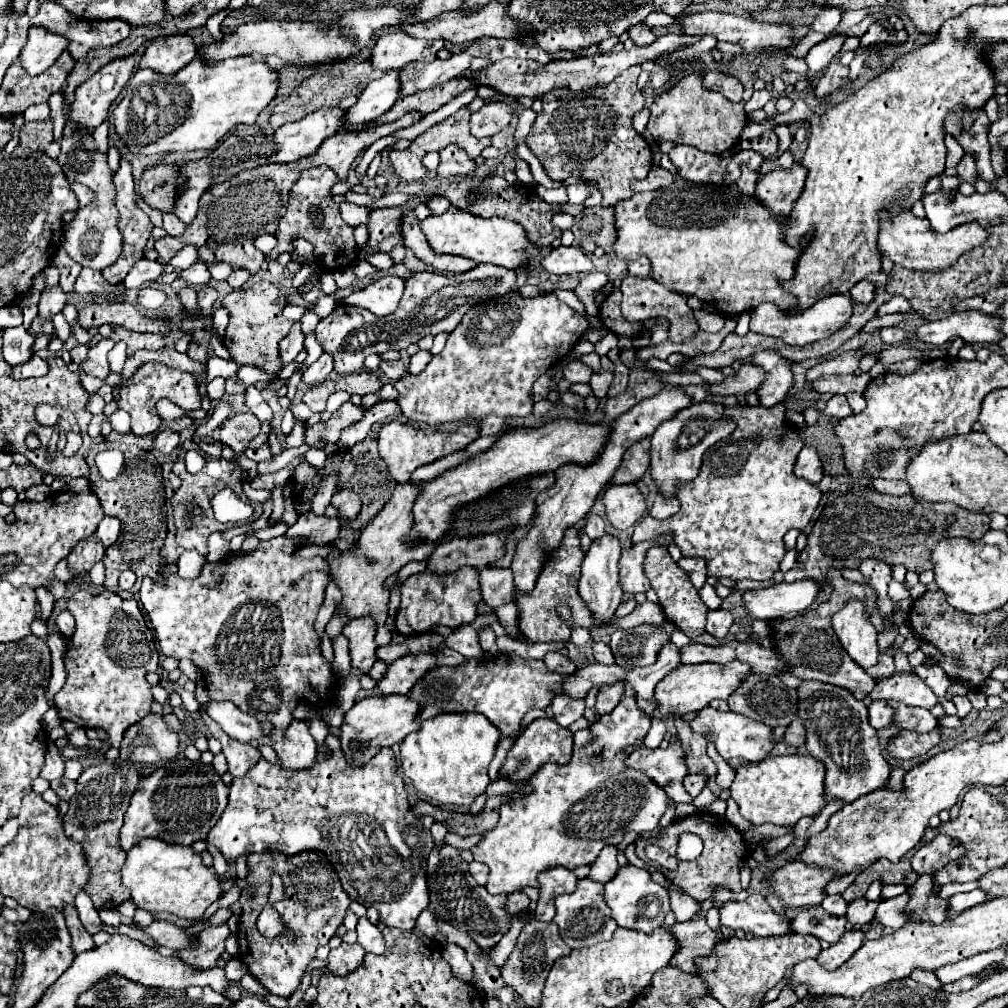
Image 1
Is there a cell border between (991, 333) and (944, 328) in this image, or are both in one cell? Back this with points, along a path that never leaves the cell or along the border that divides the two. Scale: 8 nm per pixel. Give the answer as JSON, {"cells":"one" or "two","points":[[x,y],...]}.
{"cells":"one","points":[[968,332]]}

